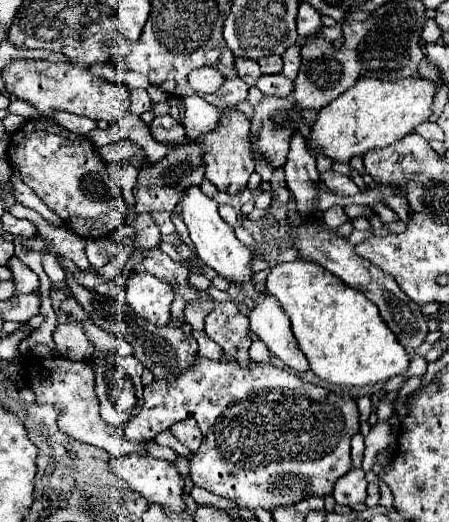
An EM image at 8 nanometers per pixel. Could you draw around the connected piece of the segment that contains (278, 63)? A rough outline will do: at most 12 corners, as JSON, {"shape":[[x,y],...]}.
{"shape":[[267,56],[259,62],[263,74],[283,70],[281,56]]}

